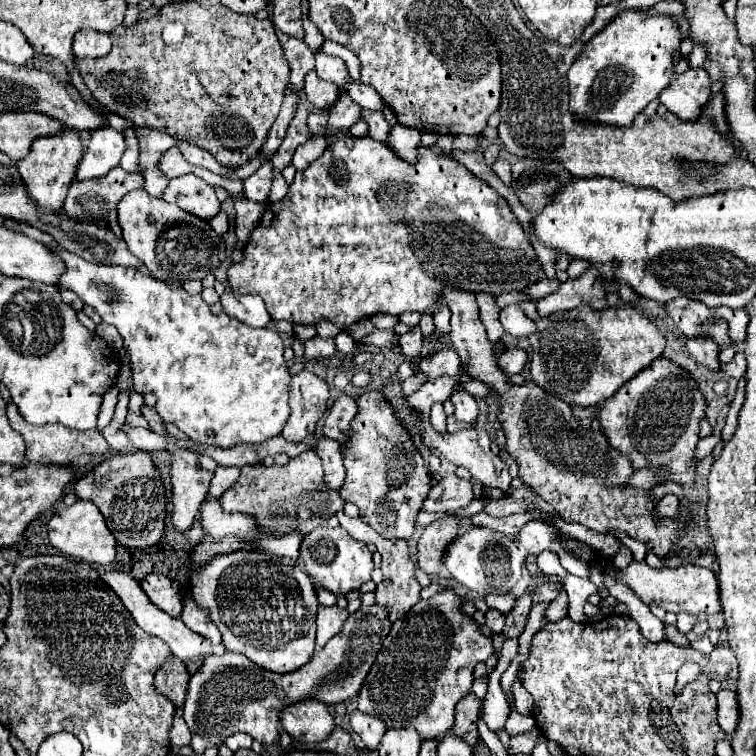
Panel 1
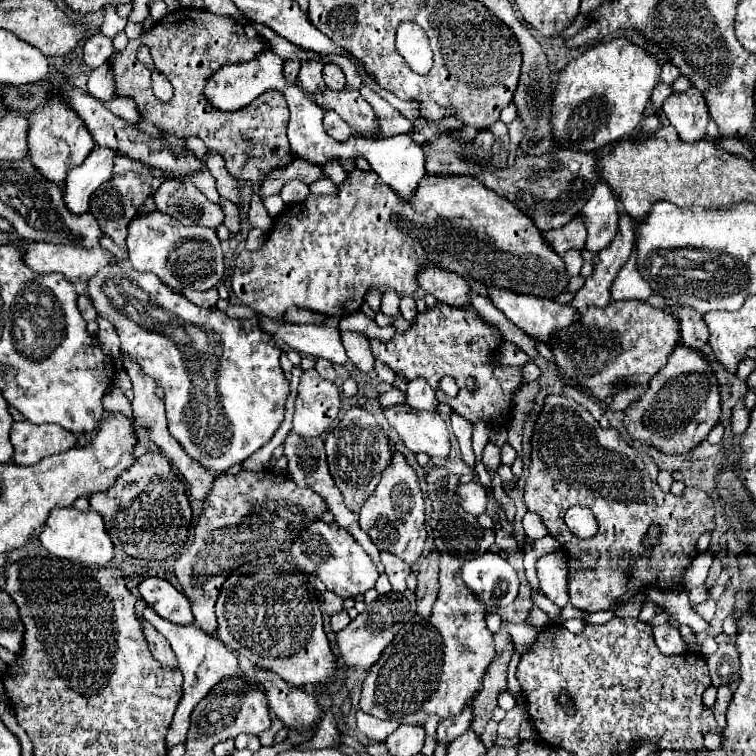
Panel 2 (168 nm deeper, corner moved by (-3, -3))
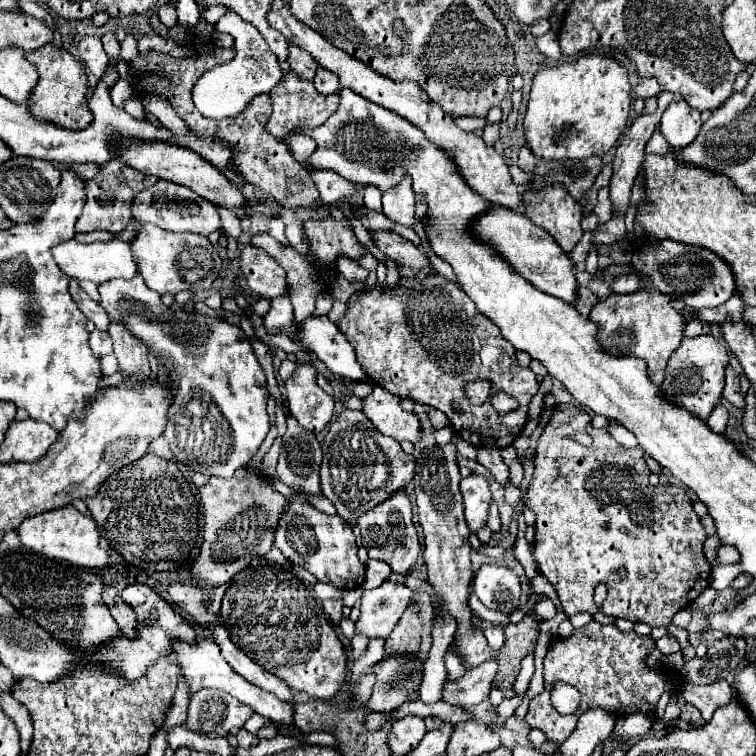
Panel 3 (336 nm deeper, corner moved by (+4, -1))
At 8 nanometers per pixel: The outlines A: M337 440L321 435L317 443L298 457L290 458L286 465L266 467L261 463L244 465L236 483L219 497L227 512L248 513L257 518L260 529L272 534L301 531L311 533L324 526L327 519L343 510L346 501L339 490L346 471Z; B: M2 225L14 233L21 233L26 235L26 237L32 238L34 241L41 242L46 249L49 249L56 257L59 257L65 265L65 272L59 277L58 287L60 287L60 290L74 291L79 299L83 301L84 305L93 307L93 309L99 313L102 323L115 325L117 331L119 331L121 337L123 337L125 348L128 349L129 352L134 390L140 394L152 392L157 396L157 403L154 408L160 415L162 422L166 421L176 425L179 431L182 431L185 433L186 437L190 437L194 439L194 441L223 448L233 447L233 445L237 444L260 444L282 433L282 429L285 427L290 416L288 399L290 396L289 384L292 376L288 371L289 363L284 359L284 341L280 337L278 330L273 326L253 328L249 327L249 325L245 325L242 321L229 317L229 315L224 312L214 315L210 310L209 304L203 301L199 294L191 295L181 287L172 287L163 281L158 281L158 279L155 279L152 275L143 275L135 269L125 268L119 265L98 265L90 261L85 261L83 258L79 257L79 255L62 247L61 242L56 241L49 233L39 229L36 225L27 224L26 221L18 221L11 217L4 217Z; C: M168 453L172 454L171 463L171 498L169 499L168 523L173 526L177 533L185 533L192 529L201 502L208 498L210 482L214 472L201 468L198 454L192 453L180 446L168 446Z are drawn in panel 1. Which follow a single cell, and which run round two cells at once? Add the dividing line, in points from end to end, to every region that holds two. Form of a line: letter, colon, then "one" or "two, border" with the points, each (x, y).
A: two, border (313, 447), (320, 458), (324, 480), (337, 490)
B: one
C: one

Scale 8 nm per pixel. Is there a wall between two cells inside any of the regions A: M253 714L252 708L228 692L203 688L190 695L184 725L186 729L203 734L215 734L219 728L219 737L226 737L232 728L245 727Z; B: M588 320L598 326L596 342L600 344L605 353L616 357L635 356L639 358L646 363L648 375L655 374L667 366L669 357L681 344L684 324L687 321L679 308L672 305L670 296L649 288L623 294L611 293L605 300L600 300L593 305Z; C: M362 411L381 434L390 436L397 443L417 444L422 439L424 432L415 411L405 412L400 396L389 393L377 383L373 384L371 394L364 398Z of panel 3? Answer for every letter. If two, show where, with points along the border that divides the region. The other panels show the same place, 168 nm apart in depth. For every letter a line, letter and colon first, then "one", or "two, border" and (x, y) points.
A: one
B: one
C: one

